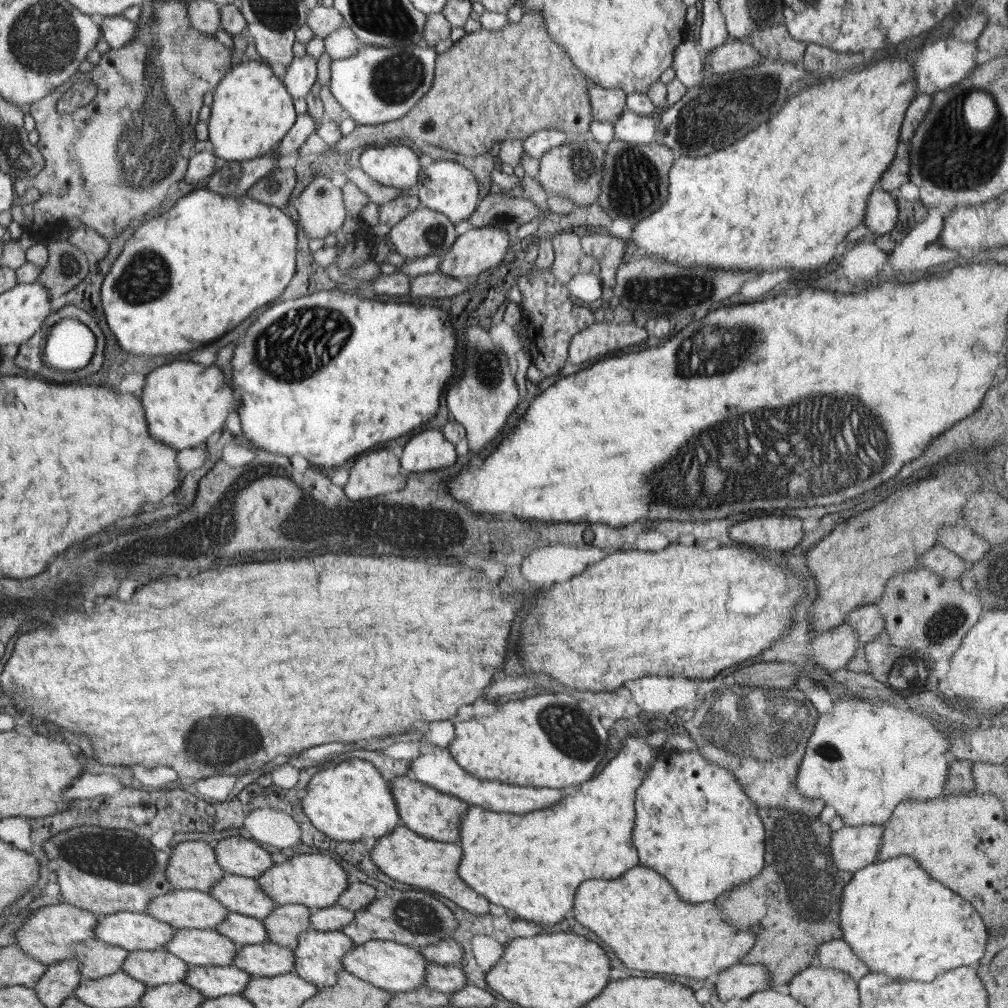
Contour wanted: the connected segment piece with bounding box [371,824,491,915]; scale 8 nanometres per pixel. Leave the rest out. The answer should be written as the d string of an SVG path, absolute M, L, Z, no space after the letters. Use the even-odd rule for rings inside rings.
M400 824L390 834L380 837L371 851L372 860L386 876L410 886L419 886L429 893L438 893L469 913L485 915L490 912L490 903L481 894L476 894L460 877L457 865L461 863L463 850L460 844L438 842L420 836L417 832Z

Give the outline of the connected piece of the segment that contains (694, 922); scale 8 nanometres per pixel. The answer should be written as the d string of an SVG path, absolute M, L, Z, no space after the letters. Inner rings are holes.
M642 865L627 870L620 878L585 880L574 900L576 921L598 935L608 950L612 950L626 967L634 972L652 972L692 979L720 975L726 968L738 965L756 943L756 934L749 928L732 926L723 919L714 901L692 904L681 899L677 890L653 868Z

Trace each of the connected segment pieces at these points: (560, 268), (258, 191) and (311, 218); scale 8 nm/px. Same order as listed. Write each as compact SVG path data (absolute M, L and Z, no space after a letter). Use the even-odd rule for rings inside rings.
M558 232L551 234L555 259L552 271L556 278L568 284L574 276L589 270L590 257L583 251L581 238L572 232Z
M272 170L250 187L246 195L258 202L285 208L294 186L296 186L294 170L274 170L274 172Z
M314 177L296 202L300 226L313 238L325 238L342 228L347 210L342 190L327 177Z

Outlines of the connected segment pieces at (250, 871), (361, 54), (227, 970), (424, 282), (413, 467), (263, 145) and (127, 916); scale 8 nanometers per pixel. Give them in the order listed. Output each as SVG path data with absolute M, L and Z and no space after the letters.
M241 835L225 838L215 846L217 860L226 874L258 878L275 865L259 843Z
M424 42L410 45L410 48L366 45L362 50L358 50L358 54L350 58L333 60L329 82L331 92L357 125L378 125L400 120L430 90L437 57L435 47L430 47Z
M232 965L222 967L190 966L188 973L186 973L186 979L182 983L192 986L192 988L198 990L206 998L218 998L225 995L241 995L246 990L246 987L248 987L248 984L250 984L250 979L252 978L254 977L250 976L248 972L244 972L244 970L240 970L240 968Z
M437 271L436 273L411 277L409 294L416 298L431 296L432 298L444 299L468 290L474 282L476 282L476 278L454 278Z
M426 430L402 448L399 459L401 469L407 475L452 468L458 460L454 447L455 444L446 440L442 431Z
M251 61L240 63L226 73L214 91L211 115L208 120L208 139L213 144L213 153L226 161L245 161L257 159L275 150L278 142L285 138L294 127L296 112L292 104L292 95L284 84L274 76L272 68L266 62Z
M115 912L99 916L95 938L130 951L163 950L177 934L171 924L148 913Z

